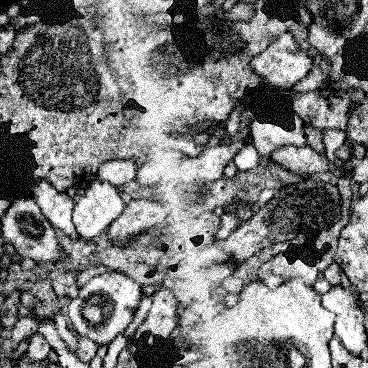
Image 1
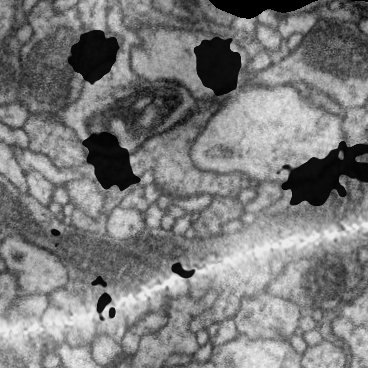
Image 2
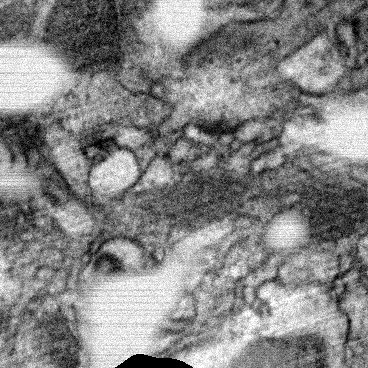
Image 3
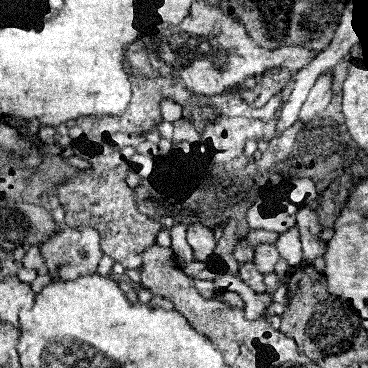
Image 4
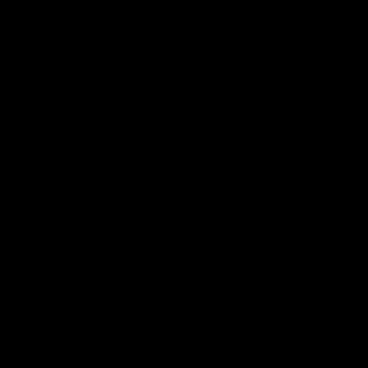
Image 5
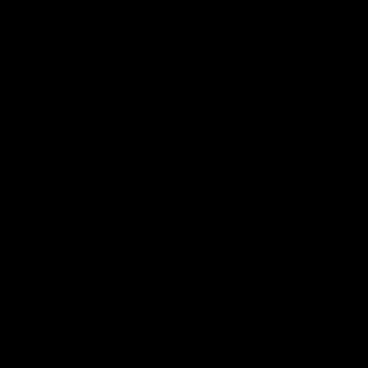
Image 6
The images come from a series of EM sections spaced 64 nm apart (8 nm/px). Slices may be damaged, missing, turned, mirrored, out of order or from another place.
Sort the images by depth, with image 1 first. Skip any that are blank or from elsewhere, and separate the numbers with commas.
1, 3, 2, 4

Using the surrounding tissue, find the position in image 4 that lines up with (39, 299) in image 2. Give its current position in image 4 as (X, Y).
(280, 239)

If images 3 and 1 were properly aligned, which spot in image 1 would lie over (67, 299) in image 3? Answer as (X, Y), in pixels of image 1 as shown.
(57, 337)

